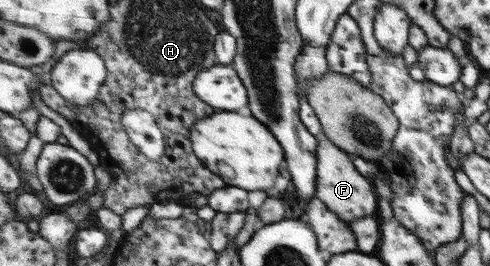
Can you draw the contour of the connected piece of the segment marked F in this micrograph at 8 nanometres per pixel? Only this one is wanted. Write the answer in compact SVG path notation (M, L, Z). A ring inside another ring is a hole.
M324 132L317 135L319 140L319 166L317 167L317 194L321 201L324 201L328 208L337 212L344 220L352 222L364 216L372 217L372 214L378 210L378 200L376 192L372 188L370 178L362 176L358 168L352 162L352 156L344 149L341 149L333 140L328 138Z

